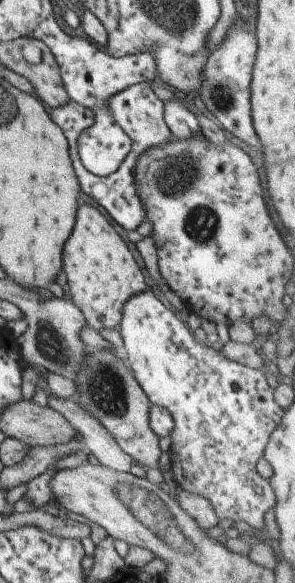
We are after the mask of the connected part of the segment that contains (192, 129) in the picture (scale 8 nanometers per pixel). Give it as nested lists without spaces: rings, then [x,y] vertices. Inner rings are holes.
[[[173,99],[165,103],[164,118],[170,132],[177,140],[191,140],[192,138],[204,139],[204,133],[198,117],[185,107],[188,101]]]

